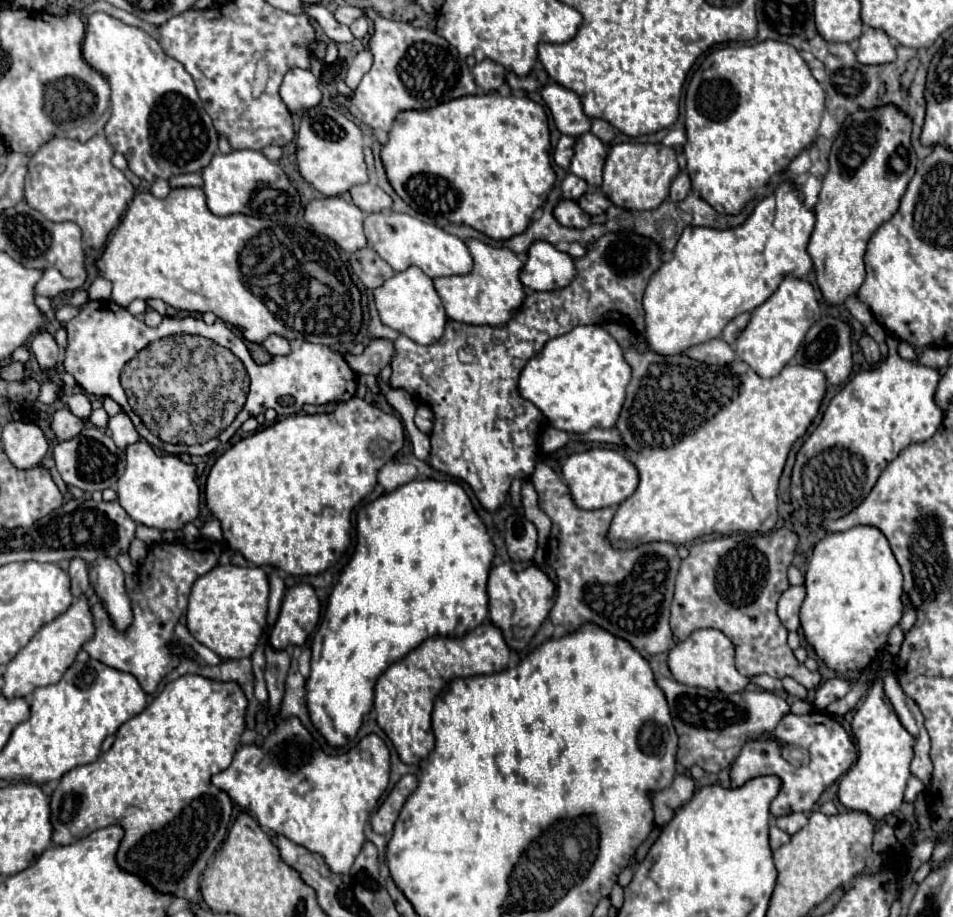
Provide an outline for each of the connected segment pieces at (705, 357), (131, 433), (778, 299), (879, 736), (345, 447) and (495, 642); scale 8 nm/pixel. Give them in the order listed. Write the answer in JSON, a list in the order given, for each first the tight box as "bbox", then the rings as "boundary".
[{"bbox":[687,339,735,365],"boundary":[[[713,339],[709,343],[695,345],[687,351],[687,355],[693,357],[695,361],[701,361],[707,365],[729,365],[735,359],[733,349],[721,339]]]},{"bbox":[107,413,141,451],"boundary":[[[119,413],[119,415],[111,417],[109,423],[107,423],[107,427],[111,429],[111,433],[113,433],[111,437],[113,437],[115,445],[117,445],[121,451],[125,451],[129,445],[133,445],[133,443],[137,443],[137,441],[141,439],[139,433],[135,431],[131,419],[129,419],[125,413]]]},{"bbox":[735,277,821,377],"boundary":[[[787,277],[777,291],[751,313],[749,325],[735,341],[735,353],[743,359],[759,377],[775,377],[797,353],[809,327],[821,319],[821,307],[815,297],[815,289],[803,281]]]},{"bbox":[837,681,915,819],"boundary":[[[875,681],[869,695],[857,709],[851,721],[851,731],[857,739],[857,763],[839,783],[837,797],[849,811],[863,811],[873,819],[883,819],[897,811],[903,803],[905,783],[911,777],[909,763],[913,759],[915,737],[903,729],[895,711],[883,693],[883,683]]]},{"bbox":[205,397,405,575],"boundary":[[[353,397],[353,399],[345,401],[345,403],[339,403],[335,413],[329,413],[329,415],[291,415],[291,417],[285,417],[285,419],[273,423],[271,427],[265,427],[263,431],[257,431],[257,433],[241,439],[239,443],[235,443],[227,453],[223,453],[215,461],[215,465],[211,467],[211,473],[207,477],[207,485],[205,485],[207,509],[221,523],[223,537],[225,537],[227,545],[231,549],[239,551],[249,563],[253,563],[257,567],[269,565],[269,567],[281,569],[281,571],[285,571],[289,575],[319,575],[329,565],[333,565],[343,555],[343,551],[349,547],[349,543],[351,543],[351,511],[353,511],[353,507],[375,489],[379,469],[387,461],[391,461],[395,457],[395,453],[403,447],[403,443],[405,443],[403,423],[395,415],[383,413],[381,409],[369,405],[367,401],[363,401],[359,397]]]},{"bbox":[375,621,509,765],"boundary":[[[485,621],[477,629],[463,637],[433,637],[411,651],[405,659],[393,663],[375,685],[375,711],[377,725],[387,733],[399,759],[407,765],[423,761],[435,745],[431,731],[431,709],[439,691],[457,677],[489,675],[507,669],[509,647],[491,621]]]}]

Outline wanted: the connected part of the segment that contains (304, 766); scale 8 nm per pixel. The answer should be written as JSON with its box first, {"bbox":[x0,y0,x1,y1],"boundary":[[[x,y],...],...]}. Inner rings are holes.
{"bbox":[211,717,389,875],"boundary":[[[279,717],[275,721],[275,729],[267,733],[261,747],[257,747],[255,743],[239,747],[239,751],[233,757],[233,763],[225,771],[213,775],[211,781],[217,789],[225,791],[237,805],[245,807],[263,829],[285,835],[295,845],[301,845],[311,853],[323,855],[331,873],[343,875],[349,873],[357,853],[361,851],[365,843],[365,833],[363,833],[365,823],[371,811],[377,807],[389,783],[389,749],[383,743],[383,739],[373,735],[369,753],[373,755],[373,759],[369,761],[349,759],[347,755],[337,755],[337,757],[325,755],[297,717],[291,719]]]}

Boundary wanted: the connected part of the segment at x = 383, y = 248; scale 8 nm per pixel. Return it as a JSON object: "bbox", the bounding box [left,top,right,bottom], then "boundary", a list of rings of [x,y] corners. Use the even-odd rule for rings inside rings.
{"bbox":[365,211,473,277],"boundary":[[[381,211],[365,217],[365,237],[369,247],[373,247],[395,271],[405,271],[415,265],[429,277],[445,277],[445,275],[467,275],[473,269],[473,257],[467,245],[443,231],[441,227],[423,223],[407,213]]]}

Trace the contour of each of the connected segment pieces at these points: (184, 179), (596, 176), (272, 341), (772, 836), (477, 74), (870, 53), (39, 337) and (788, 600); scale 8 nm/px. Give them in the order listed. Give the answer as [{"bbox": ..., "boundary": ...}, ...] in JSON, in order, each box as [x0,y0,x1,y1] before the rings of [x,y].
[{"bbox":[169,173,201,187],"boundary":[[[187,173],[187,175],[179,175],[179,177],[171,177],[169,179],[171,187],[201,187],[201,175],[199,173]]]},{"bbox":[569,133,607,187],"boundary":[[[585,133],[577,137],[575,157],[571,161],[569,171],[581,177],[583,181],[587,181],[587,185],[601,187],[601,181],[603,181],[601,173],[603,173],[605,159],[607,159],[607,145],[601,143],[595,135]]]},{"bbox":[261,335,291,355],"boundary":[[[269,335],[263,343],[261,343],[271,355],[287,355],[291,351],[289,347],[289,341],[285,337],[279,337],[279,335]]]},{"bbox":[769,825,789,851],"boundary":[[[771,825],[771,827],[769,827],[769,845],[771,845],[773,851],[779,849],[781,845],[785,845],[787,841],[789,841],[789,835],[787,835],[785,831],[777,829],[777,825]]]},{"bbox":[473,59,505,93],"boundary":[[[489,59],[477,63],[473,67],[473,77],[475,77],[475,83],[483,89],[483,93],[491,93],[491,91],[497,91],[503,83],[505,83],[505,69]]]},{"bbox":[857,27,897,65],"boundary":[[[865,27],[863,35],[859,37],[857,61],[863,65],[881,65],[881,63],[891,63],[895,59],[897,59],[897,53],[887,33],[881,29]]]},{"bbox":[31,331,59,371],"boundary":[[[41,331],[33,337],[31,341],[31,353],[35,355],[41,371],[55,371],[57,361],[59,361],[59,345],[55,343],[53,335],[47,331]]]},{"bbox":[777,587,805,631],"boundary":[[[789,587],[777,605],[777,615],[781,623],[787,627],[787,631],[799,629],[799,607],[805,599],[805,587]]]}]

